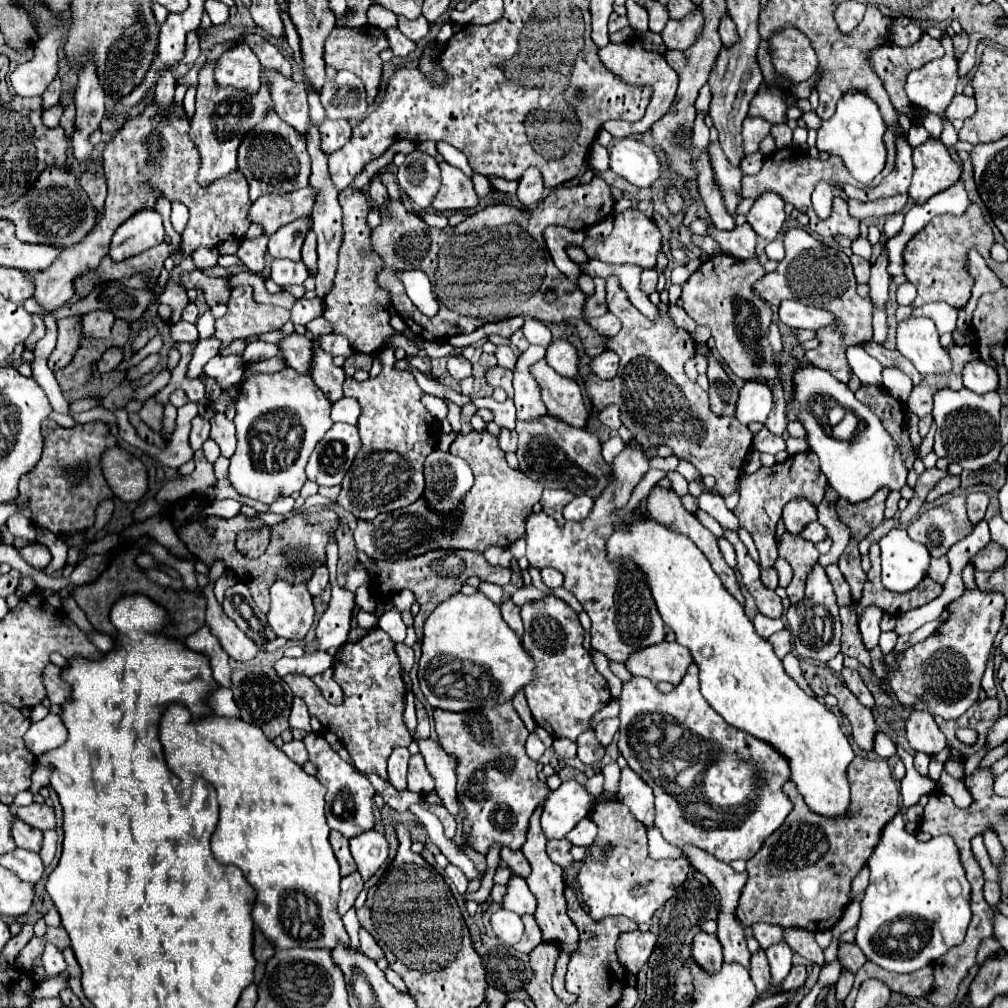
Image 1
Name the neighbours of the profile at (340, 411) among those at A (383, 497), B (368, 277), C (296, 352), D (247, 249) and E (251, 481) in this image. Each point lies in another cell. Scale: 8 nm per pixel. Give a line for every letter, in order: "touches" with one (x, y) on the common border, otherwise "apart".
A: touches (357, 403)
B: apart
C: apart
D: apart
E: touches (330, 413)

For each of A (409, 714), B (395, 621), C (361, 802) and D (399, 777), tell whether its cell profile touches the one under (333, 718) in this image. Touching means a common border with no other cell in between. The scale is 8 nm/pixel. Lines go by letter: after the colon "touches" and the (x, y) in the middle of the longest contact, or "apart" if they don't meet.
A: touches (403, 713)
B: touches (387, 634)
C: touches (358, 769)
D: touches (389, 756)

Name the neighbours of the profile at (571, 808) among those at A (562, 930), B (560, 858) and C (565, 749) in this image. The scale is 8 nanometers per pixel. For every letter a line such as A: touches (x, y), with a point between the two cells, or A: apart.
A: touches (540, 821)
B: touches (556, 838)
C: apart

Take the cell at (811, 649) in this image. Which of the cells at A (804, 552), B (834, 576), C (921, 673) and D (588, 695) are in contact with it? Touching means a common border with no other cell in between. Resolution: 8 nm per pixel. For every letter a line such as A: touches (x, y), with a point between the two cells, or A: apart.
A: touches (804, 587)
B: touches (831, 586)
C: apart
D: apart

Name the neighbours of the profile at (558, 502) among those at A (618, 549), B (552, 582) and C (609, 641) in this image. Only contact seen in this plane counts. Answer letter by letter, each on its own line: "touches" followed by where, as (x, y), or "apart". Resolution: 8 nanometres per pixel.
A: apart
B: apart
C: touches (553, 518)

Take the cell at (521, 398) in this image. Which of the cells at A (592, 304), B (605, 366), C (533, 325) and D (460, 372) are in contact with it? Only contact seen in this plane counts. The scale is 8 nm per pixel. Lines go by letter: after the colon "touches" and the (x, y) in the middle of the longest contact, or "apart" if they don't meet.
A: apart
B: apart
C: touches (539, 345)
D: apart

